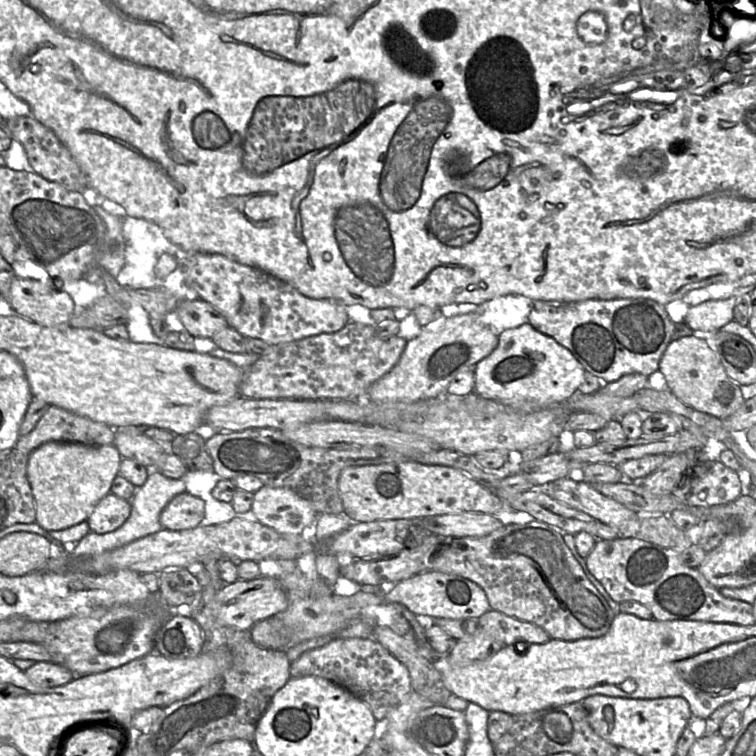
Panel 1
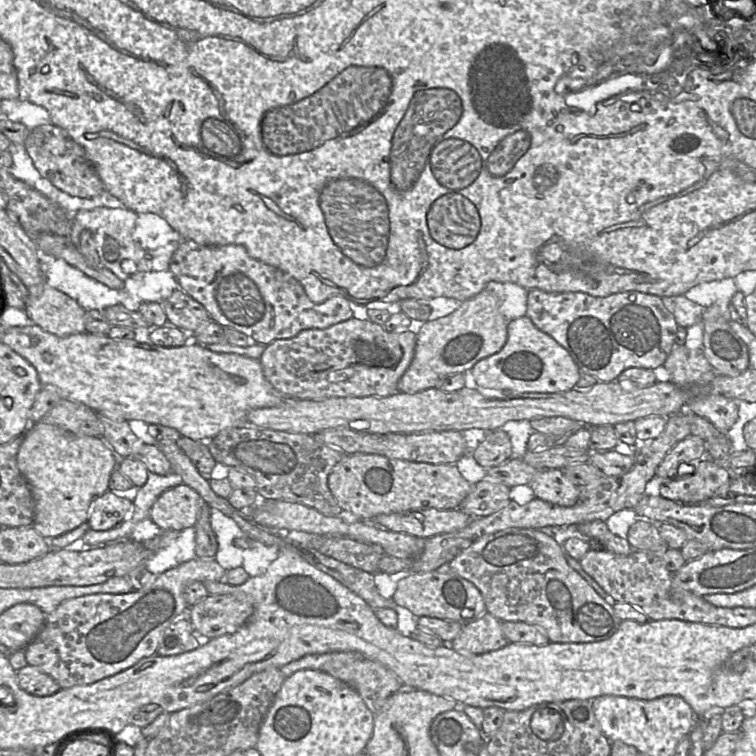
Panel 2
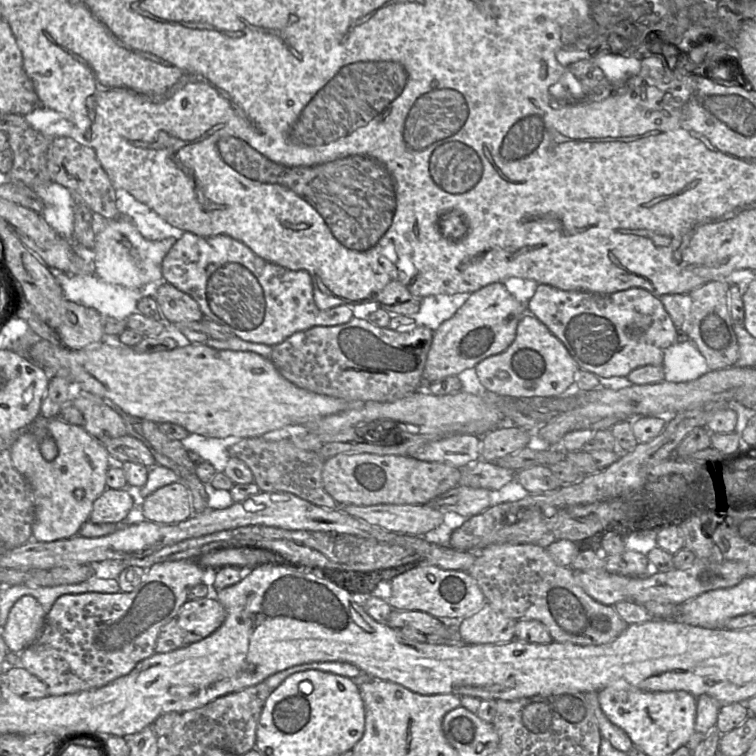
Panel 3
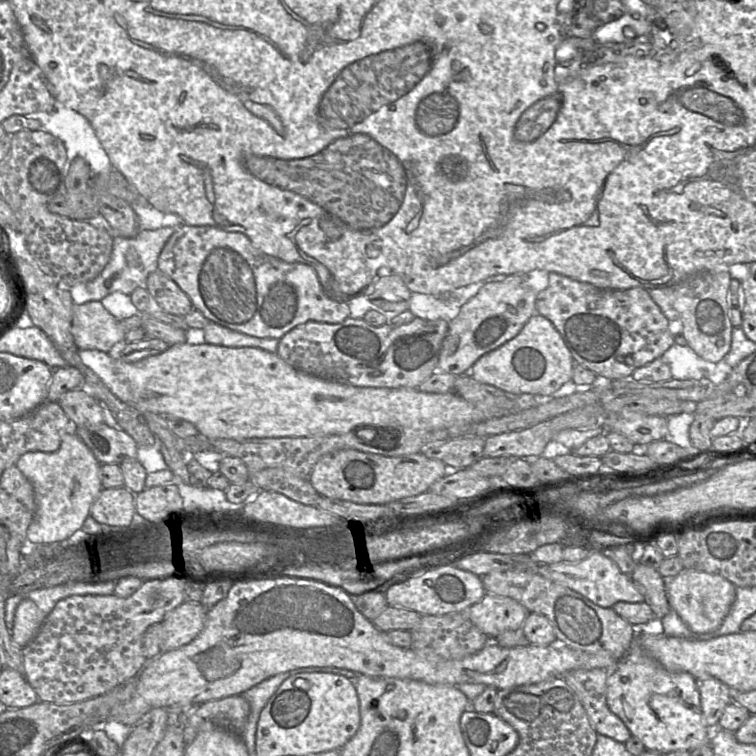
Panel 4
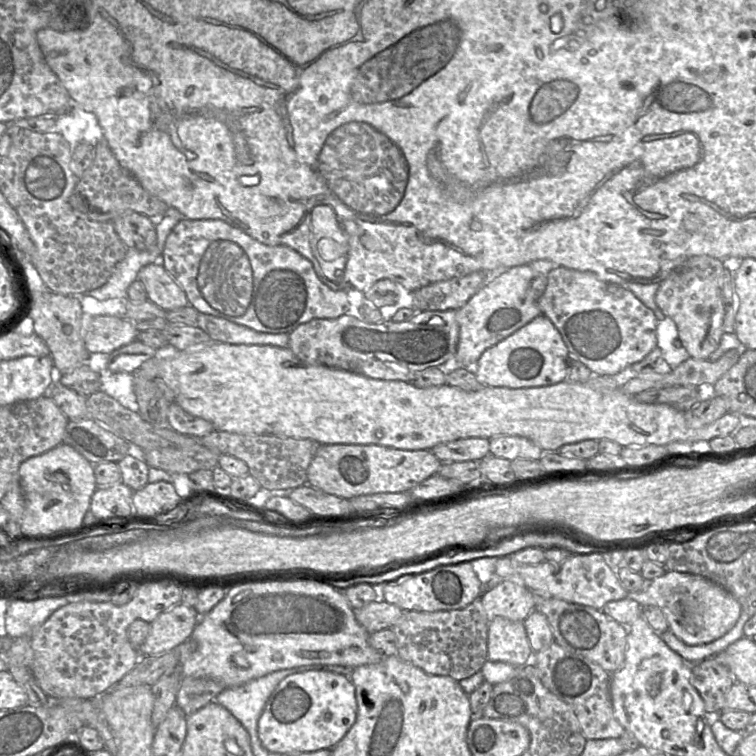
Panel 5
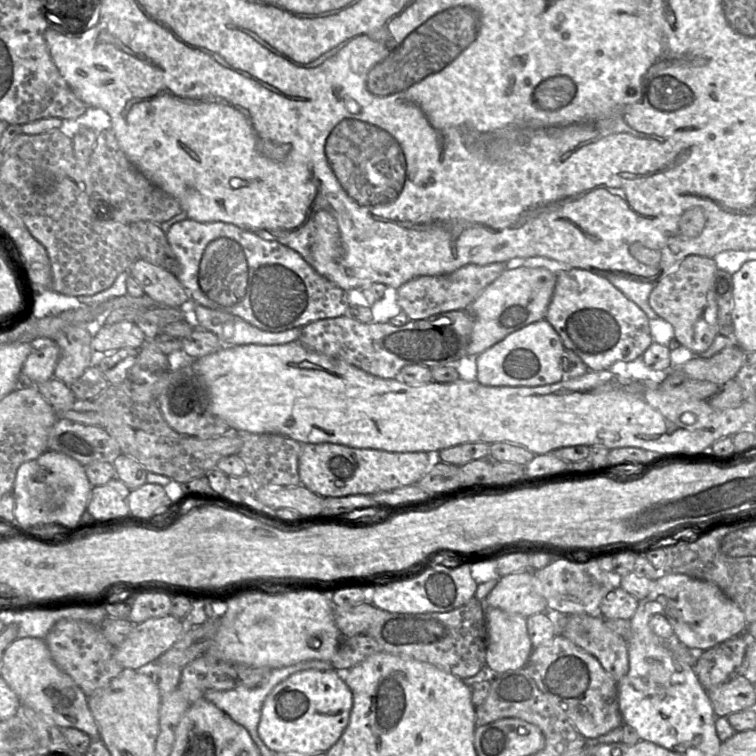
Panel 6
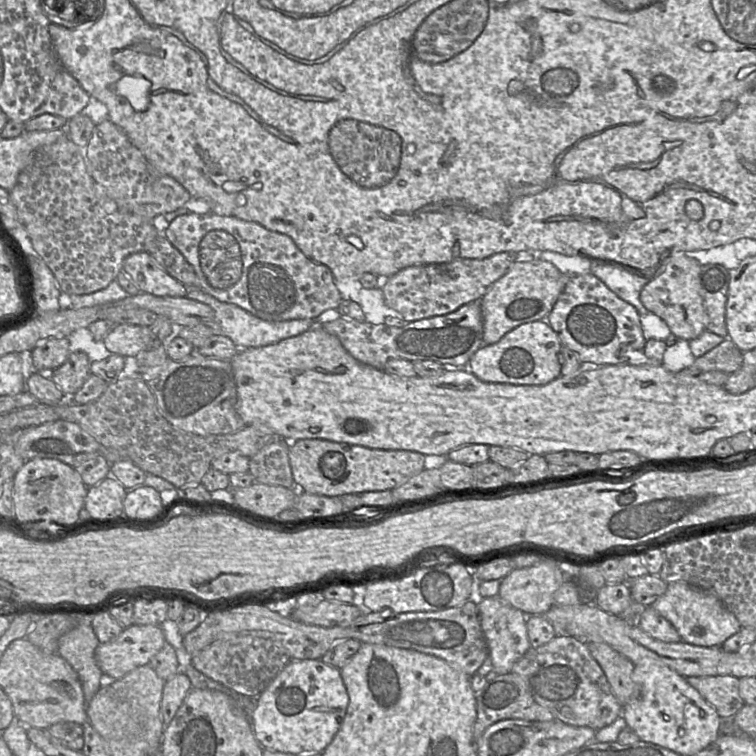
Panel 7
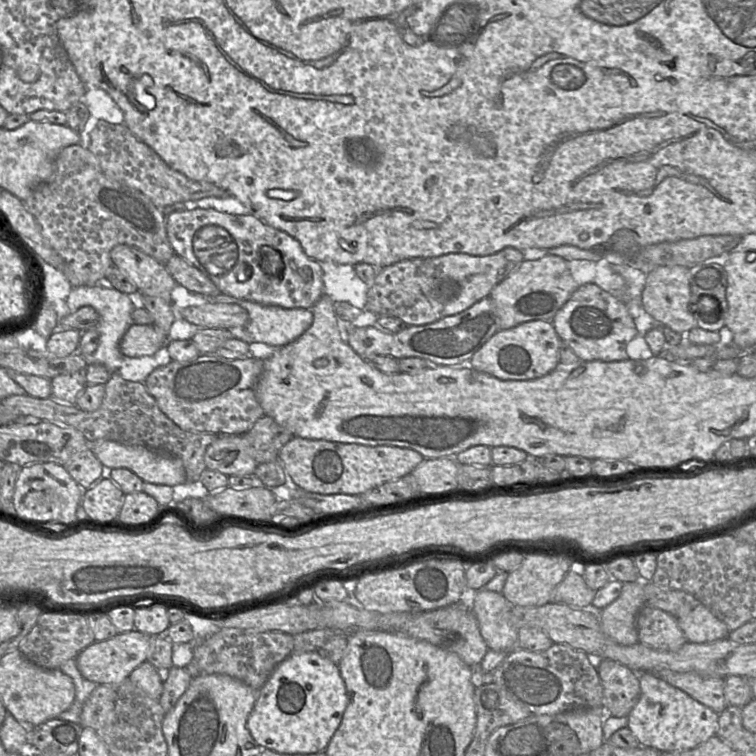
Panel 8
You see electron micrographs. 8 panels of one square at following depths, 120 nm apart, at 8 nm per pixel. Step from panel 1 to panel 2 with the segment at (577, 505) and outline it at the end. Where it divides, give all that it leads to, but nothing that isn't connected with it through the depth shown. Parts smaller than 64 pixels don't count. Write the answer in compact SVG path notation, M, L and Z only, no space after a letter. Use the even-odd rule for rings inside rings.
M561 469L538 471L529 486L536 498L558 506L573 506L580 497L580 486L571 482Z

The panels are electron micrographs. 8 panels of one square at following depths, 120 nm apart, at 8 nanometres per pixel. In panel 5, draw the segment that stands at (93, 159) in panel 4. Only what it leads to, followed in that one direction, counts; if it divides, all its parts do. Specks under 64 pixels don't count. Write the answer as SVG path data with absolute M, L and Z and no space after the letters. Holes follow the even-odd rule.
M78 106L57 116L53 131L60 133L67 140L71 151L79 143L86 142L95 146L104 139L96 115Z

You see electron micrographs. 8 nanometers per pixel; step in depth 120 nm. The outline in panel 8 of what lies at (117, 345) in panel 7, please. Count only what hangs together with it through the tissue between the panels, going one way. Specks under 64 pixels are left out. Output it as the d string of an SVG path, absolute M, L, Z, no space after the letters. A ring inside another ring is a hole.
M131 324L119 348L127 357L152 356L167 343L167 336L154 324Z

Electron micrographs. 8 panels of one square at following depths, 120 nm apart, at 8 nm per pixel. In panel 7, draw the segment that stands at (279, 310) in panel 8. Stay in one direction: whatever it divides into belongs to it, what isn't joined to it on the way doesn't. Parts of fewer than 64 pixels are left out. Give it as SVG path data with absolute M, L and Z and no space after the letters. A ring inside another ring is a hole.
M198 287L187 288L187 298L210 306L215 312L215 321L211 325L216 332L230 338L239 349L263 347L297 336L315 325L317 319L293 319L281 322L262 320L241 307L217 300Z

